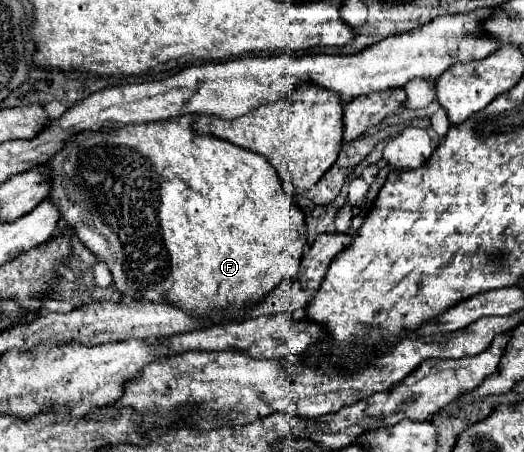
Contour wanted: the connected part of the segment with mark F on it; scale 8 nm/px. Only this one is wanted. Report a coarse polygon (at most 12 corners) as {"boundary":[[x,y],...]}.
{"boundary":[[194,114],[40,164],[116,288],[216,318],[298,272],[306,222]]}

